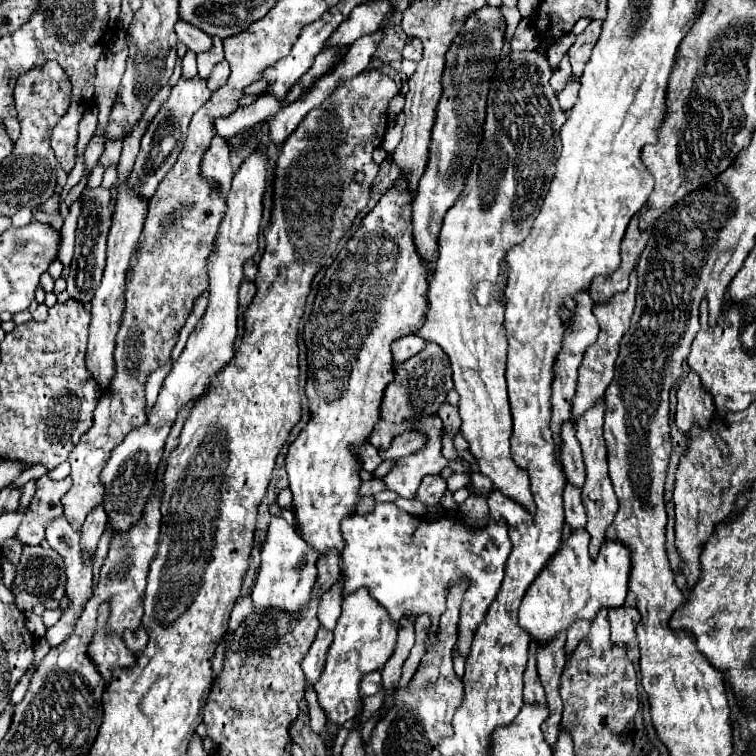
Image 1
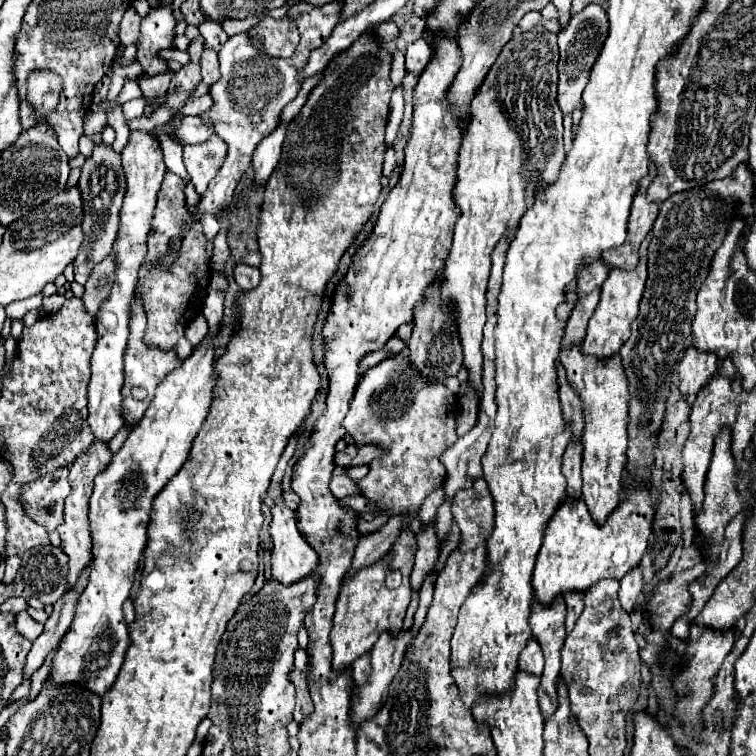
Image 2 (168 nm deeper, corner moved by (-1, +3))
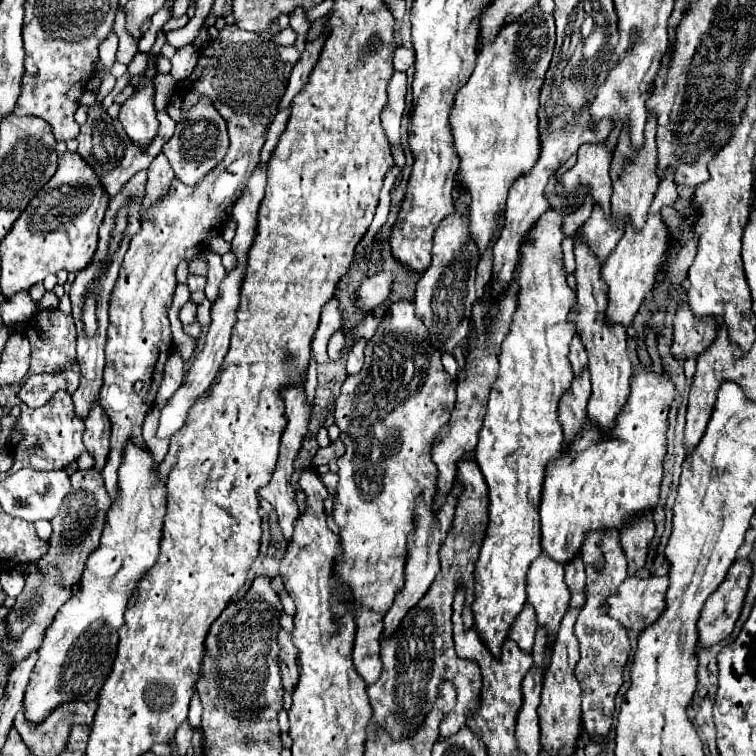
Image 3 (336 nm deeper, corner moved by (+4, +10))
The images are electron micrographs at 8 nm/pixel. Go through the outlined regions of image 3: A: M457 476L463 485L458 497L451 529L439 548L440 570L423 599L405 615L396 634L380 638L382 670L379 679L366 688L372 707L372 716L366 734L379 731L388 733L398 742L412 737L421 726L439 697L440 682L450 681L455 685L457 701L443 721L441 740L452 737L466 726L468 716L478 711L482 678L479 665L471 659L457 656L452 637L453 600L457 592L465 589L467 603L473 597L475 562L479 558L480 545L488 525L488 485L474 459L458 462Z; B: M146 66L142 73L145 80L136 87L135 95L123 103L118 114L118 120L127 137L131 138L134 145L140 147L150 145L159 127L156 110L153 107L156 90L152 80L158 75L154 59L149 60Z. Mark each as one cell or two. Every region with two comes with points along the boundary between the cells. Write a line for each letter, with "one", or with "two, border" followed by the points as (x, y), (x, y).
A: one
B: one

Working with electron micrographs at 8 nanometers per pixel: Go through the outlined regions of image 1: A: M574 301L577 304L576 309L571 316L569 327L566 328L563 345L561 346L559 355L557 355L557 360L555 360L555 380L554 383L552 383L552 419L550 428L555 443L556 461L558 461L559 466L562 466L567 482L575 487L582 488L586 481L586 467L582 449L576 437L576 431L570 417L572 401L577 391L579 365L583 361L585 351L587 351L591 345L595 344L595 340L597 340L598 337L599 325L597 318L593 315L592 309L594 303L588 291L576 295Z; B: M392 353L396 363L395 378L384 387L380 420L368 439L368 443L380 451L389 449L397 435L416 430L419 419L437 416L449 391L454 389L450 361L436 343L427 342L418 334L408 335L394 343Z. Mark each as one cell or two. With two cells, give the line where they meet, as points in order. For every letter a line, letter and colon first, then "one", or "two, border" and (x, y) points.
A: two, border (570, 420), (560, 429), (562, 465)
B: two, border (427, 342), (417, 354), (396, 364)

